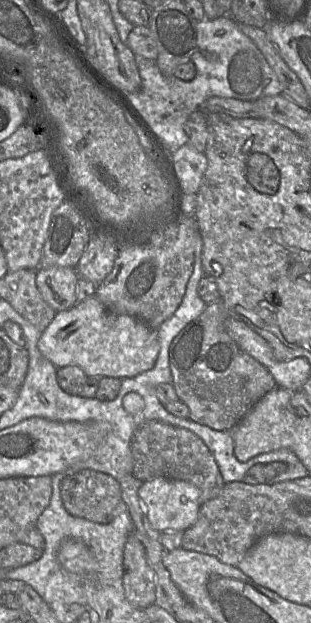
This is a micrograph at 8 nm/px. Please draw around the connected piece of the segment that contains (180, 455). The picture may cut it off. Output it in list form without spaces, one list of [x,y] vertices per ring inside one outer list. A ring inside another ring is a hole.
[[[159,420],[146,421],[134,432],[131,440],[133,475],[141,482],[156,477],[186,481],[200,491],[200,506],[217,497],[225,482],[206,444],[193,432]]]

